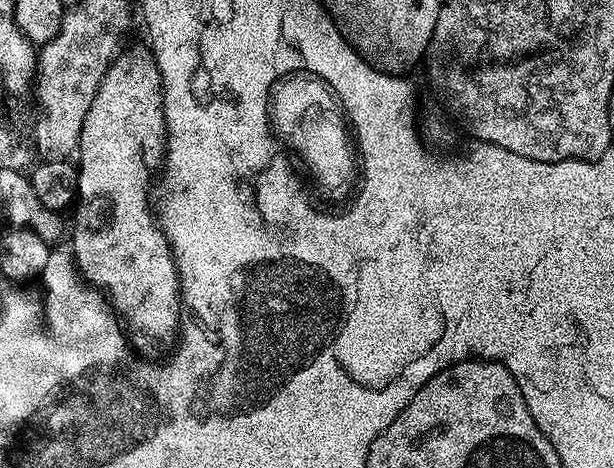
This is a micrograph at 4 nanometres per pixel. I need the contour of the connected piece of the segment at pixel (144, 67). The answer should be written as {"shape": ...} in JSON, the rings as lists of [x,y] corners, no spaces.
{"shape":[[[136,45],[125,48],[113,59],[98,87],[98,95],[82,123],[78,146],[78,205],[88,209],[95,201],[108,201],[108,230],[105,233],[80,233],[76,237],[74,260],[89,285],[103,291],[113,310],[130,334],[130,341],[137,350],[152,353],[164,345],[181,328],[182,298],[180,272],[172,257],[172,246],[160,230],[154,209],[148,206],[148,192],[153,192],[152,172],[164,163],[168,143],[168,128],[164,114],[164,84],[160,68],[151,48]]]}

